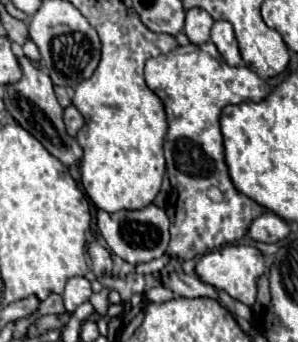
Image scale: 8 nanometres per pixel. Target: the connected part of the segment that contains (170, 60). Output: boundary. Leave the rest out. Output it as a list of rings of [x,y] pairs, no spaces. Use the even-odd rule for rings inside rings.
[[[211,41],[203,45],[189,43],[147,59],[145,83],[163,101],[169,123],[163,149],[167,159],[167,175],[177,201],[169,203],[173,205],[173,217],[167,253],[177,259],[193,259],[227,243],[239,241],[247,233],[251,221],[265,213],[265,209],[241,195],[229,179],[223,157],[219,115],[229,103],[265,99],[271,91],[269,85],[265,85],[265,81],[245,65],[229,67]],[[209,187],[219,187],[223,201],[213,203],[207,197]]]

